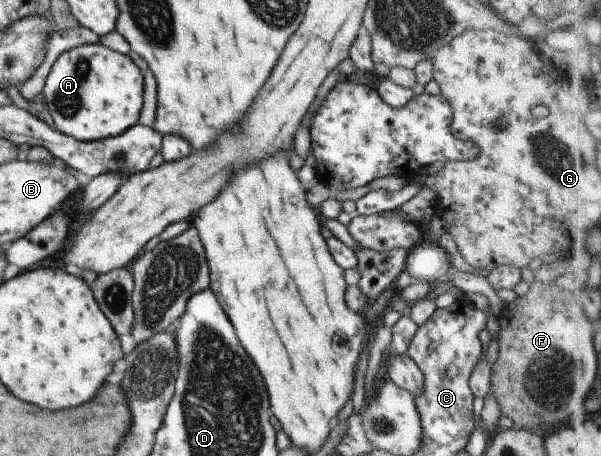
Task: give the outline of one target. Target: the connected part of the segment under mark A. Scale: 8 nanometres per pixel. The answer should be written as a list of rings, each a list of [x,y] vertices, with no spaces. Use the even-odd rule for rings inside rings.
[[[99,43],[61,52],[41,92],[55,131],[80,142],[122,134],[138,123],[142,108],[142,74],[119,52]]]

